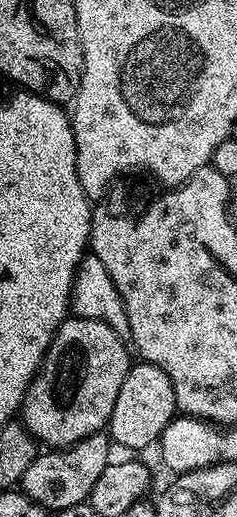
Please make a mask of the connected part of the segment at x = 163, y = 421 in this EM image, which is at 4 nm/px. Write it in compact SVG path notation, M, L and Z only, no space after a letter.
M138 360L131 365L128 376L124 376L124 384L120 384L120 396L116 396L116 408L112 408L108 433L115 447L142 450L161 439L164 428L168 428L178 413L176 392L172 392L172 380L168 380L164 368Z

